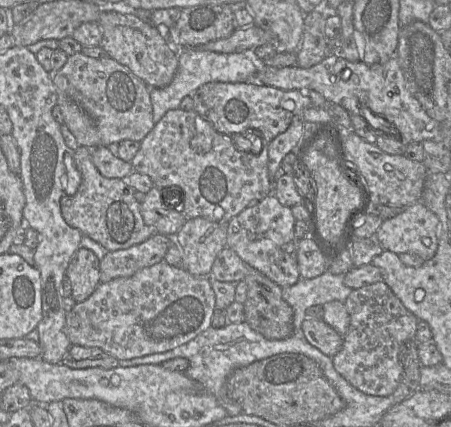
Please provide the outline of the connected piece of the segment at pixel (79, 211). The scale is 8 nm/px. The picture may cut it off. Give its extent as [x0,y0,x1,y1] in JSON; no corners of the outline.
[60,146,156,251]

